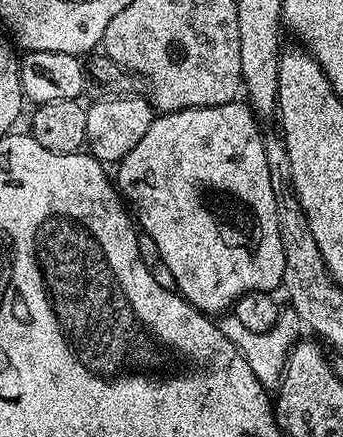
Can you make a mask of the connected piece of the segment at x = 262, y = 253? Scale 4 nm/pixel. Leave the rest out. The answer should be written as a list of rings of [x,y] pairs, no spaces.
[[[241,101],[166,111],[154,118],[139,145],[115,167],[115,186],[136,226],[159,245],[161,261],[171,269],[176,290],[199,311],[228,312],[239,297],[252,291],[273,293],[285,282],[277,202],[275,193],[271,193],[265,135],[257,122],[253,108]]]

